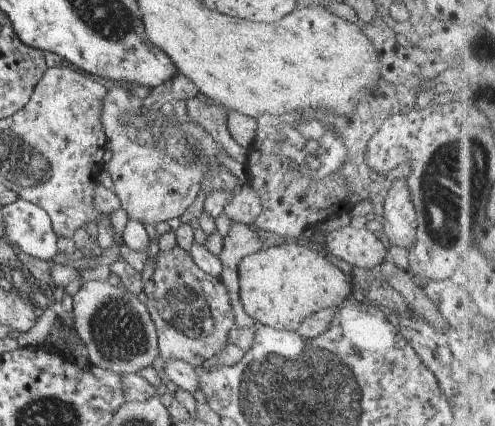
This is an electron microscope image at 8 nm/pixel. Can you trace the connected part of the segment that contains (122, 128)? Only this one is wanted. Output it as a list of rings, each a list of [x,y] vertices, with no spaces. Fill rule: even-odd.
[[[119,83],[107,90],[101,102],[101,123],[107,140],[106,148],[112,151],[110,161],[106,163],[108,167],[104,169],[113,180],[112,191],[120,199],[121,208],[126,210],[129,218],[144,224],[180,219],[198,198],[208,168],[221,166],[216,156],[219,152],[226,154],[220,144],[190,116],[186,122],[180,123],[156,109],[142,108],[142,99]]]

